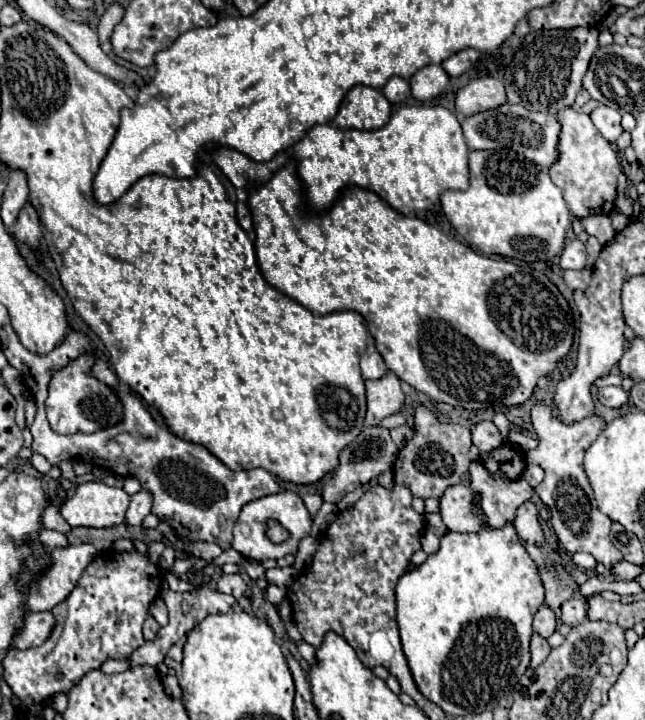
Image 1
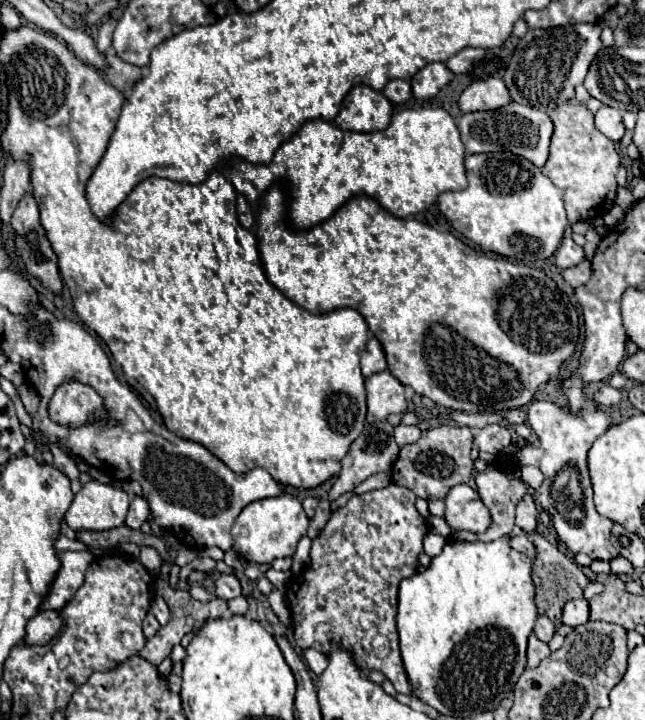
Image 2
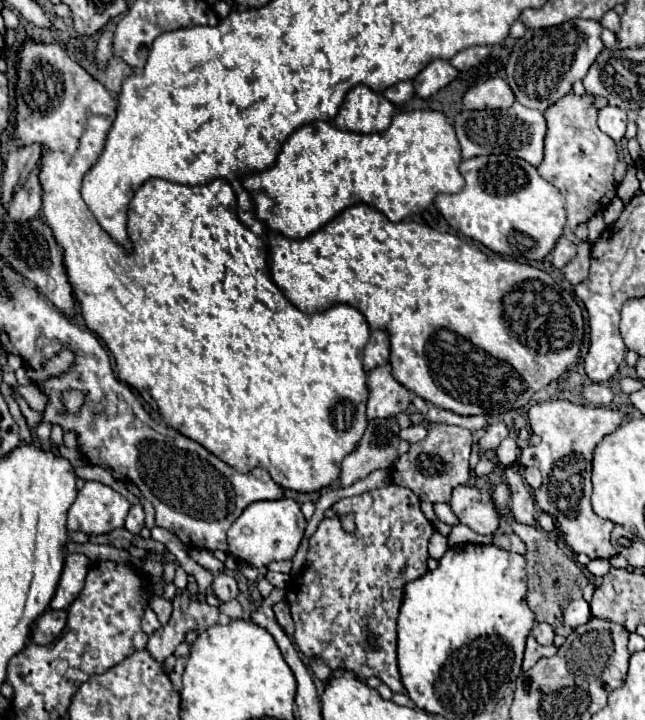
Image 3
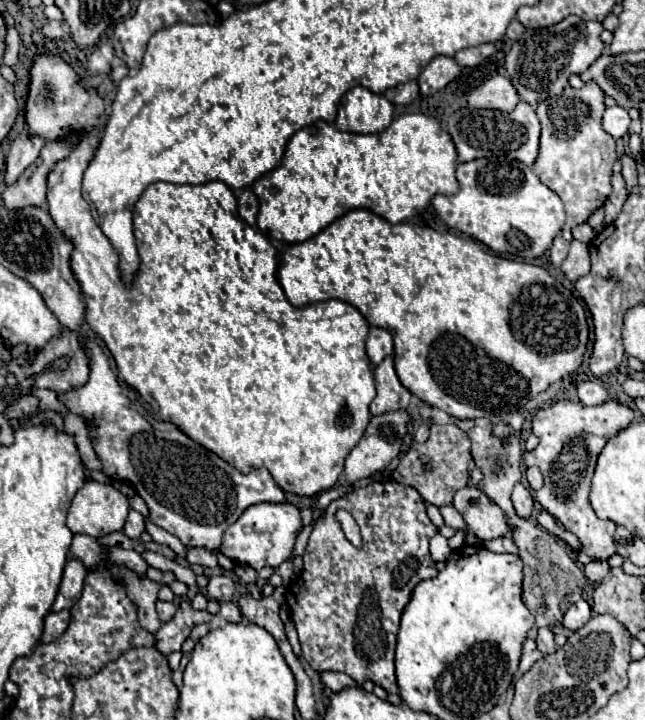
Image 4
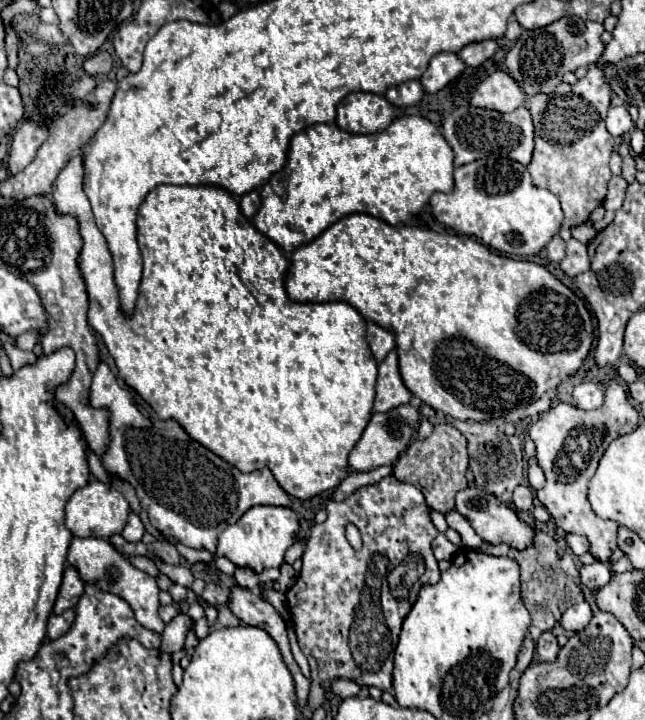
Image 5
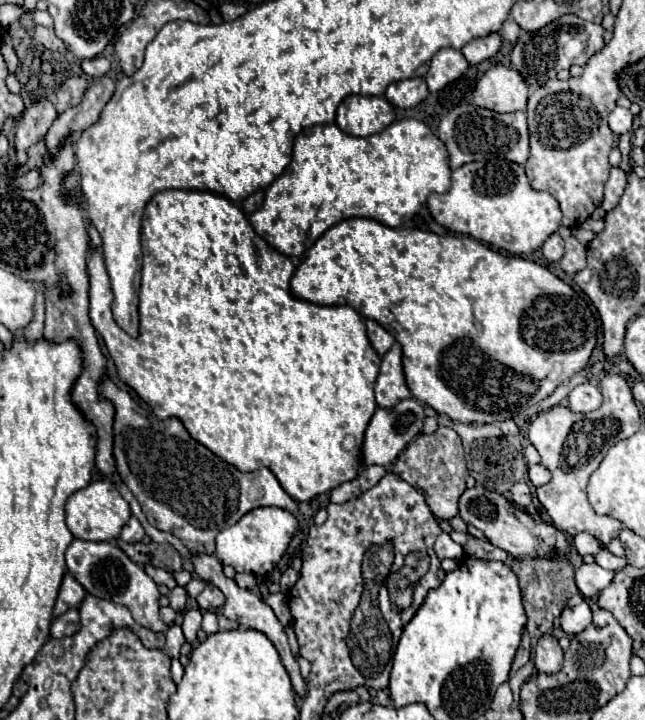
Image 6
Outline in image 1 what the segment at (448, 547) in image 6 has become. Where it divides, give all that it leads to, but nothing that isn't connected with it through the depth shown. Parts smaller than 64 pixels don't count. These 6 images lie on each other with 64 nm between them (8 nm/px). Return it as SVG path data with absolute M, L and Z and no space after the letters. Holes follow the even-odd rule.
M424 532L424 536L422 536L422 550L426 554L434 554L438 548L440 548L440 538L434 536L432 532Z

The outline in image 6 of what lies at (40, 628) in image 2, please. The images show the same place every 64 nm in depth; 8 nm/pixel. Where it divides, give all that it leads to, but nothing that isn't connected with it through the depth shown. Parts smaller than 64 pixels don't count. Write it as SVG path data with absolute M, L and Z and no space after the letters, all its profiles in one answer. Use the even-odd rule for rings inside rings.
M70 608L64 616L52 620L50 636L52 638L64 638L64 636L74 636L80 630L80 614L76 608Z

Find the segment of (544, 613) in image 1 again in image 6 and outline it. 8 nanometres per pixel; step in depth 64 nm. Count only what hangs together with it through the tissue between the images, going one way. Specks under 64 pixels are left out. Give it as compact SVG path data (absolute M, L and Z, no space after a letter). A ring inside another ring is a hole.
M544 634L534 650L534 674L554 674L562 668L564 652L552 634Z

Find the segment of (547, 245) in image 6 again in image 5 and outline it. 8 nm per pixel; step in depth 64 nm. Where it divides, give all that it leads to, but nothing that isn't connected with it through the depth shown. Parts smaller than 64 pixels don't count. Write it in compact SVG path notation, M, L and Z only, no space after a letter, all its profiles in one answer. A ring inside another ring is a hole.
M556 234L548 244L546 244L546 252L548 252L548 260L552 260L552 262L560 262L562 258L564 258L564 252L566 250L566 244L564 244L564 240Z

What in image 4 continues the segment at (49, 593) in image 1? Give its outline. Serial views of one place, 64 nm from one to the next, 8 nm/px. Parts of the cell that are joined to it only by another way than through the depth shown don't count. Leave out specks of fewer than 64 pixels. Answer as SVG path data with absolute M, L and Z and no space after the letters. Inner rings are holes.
M68 560L66 568L64 568L64 576L62 576L62 584L60 584L56 602L52 606L54 612L60 612L64 608L72 608L76 604L76 600L82 594L84 576L86 576L86 570L80 564L80 560Z

